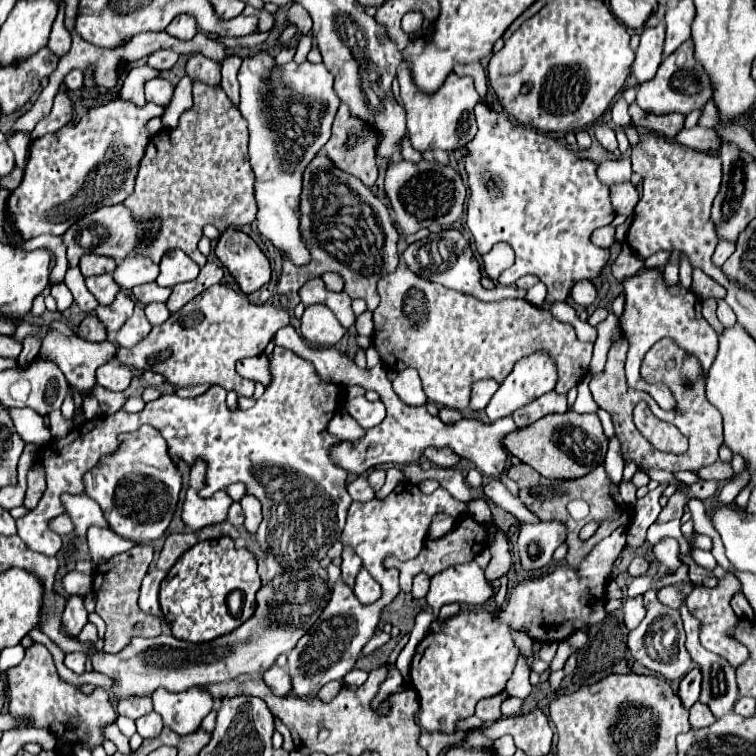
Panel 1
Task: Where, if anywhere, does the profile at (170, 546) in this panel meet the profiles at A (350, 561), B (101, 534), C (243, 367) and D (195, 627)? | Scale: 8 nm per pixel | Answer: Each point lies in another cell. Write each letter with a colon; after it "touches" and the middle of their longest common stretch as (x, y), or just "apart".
A: apart
B: apart
C: apart
D: touches (183, 553)

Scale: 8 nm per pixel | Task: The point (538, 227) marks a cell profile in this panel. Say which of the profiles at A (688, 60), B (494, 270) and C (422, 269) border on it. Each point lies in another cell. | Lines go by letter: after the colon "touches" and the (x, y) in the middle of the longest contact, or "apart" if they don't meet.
A: apart
B: touches (513, 252)
C: touches (505, 285)

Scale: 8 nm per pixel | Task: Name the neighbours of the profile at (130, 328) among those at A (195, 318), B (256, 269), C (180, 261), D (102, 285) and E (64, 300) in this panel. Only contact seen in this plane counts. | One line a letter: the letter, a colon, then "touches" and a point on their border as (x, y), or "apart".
A: touches (138, 342)
B: apart
C: apart
D: apart
E: apart

